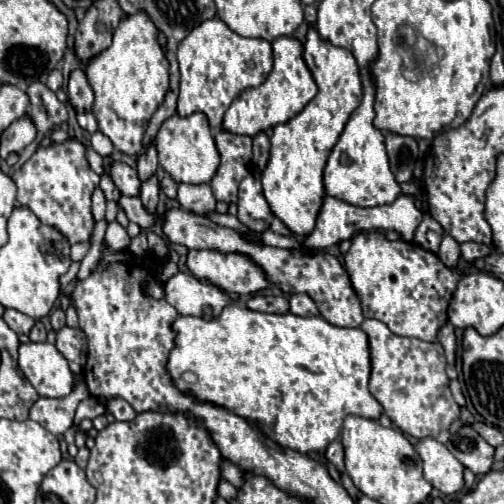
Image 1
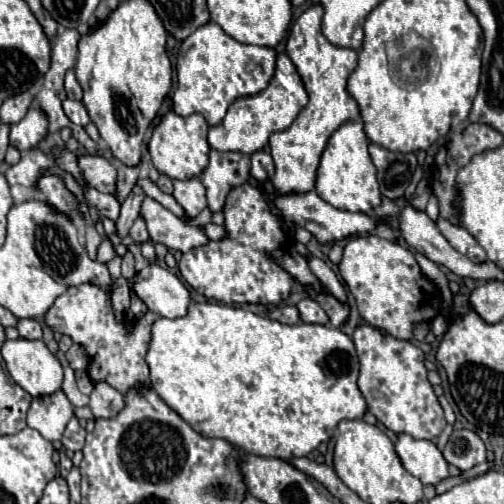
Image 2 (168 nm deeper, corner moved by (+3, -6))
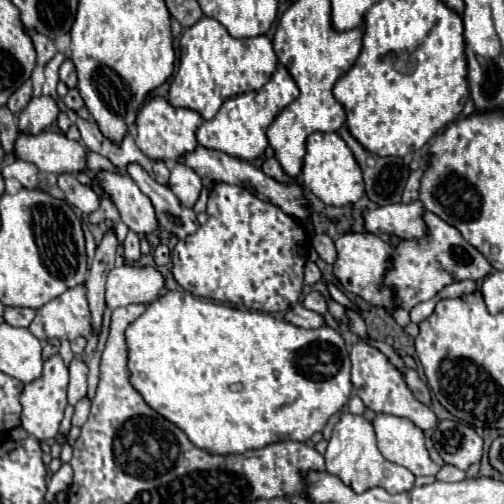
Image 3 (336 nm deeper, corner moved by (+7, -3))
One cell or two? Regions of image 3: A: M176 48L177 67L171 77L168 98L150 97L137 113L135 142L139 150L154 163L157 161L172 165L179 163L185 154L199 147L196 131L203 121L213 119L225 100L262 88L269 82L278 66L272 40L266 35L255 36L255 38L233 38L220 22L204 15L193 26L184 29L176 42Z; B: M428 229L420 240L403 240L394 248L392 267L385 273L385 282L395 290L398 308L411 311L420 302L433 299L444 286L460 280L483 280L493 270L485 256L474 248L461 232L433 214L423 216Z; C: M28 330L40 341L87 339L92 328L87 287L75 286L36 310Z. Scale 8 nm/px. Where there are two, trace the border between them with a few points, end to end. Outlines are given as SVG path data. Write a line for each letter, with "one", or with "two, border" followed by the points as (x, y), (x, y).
A: two, border (165, 99), (175, 107), (187, 107), (196, 111), (204, 120)
B: one
C: one

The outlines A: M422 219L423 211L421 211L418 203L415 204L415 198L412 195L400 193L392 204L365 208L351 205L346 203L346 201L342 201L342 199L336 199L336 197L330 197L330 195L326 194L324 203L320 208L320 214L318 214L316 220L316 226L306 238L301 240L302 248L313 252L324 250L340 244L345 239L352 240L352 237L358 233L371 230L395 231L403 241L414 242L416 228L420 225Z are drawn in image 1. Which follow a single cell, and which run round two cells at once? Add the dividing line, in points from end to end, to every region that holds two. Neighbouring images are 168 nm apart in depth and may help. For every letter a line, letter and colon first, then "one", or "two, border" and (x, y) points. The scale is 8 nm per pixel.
A: one

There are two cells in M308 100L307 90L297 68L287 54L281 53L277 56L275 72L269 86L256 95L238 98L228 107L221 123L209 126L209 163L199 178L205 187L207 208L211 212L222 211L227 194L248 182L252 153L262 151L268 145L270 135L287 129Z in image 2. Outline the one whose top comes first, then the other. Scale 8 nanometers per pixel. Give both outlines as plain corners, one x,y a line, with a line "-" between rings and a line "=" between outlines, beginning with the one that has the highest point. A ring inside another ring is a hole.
278,54
275,72
269,86
256,95
238,98
228,107
221,123
209,126
207,141
210,150
241,152
248,156
256,151
262,151
263,147
268,145
270,135
287,129
299,111
307,105
308,100
307,90
297,73
297,68
287,54
=
210,150
209,163
199,176
206,190
207,208
222,211
225,198
232,189
250,177
250,156
241,152

